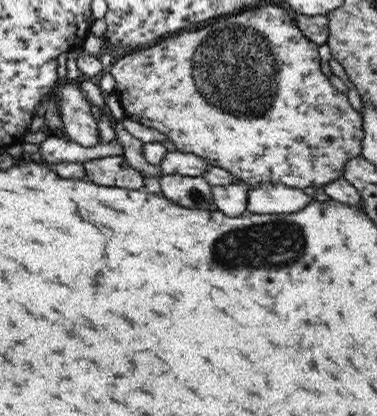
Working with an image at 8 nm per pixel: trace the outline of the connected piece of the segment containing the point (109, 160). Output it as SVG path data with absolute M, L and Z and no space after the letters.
M123 155L90 160L83 166L86 170L85 180L99 186L144 190L141 172L132 168Z

